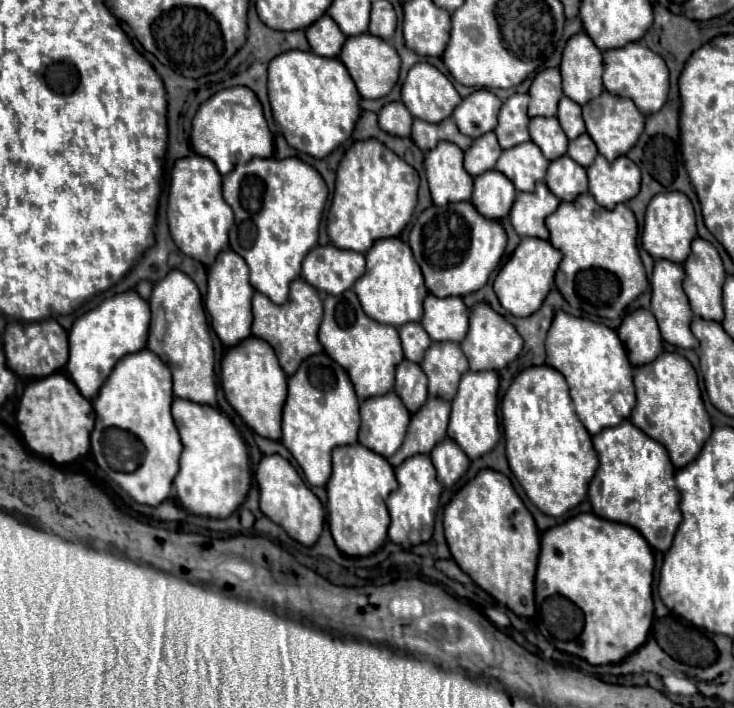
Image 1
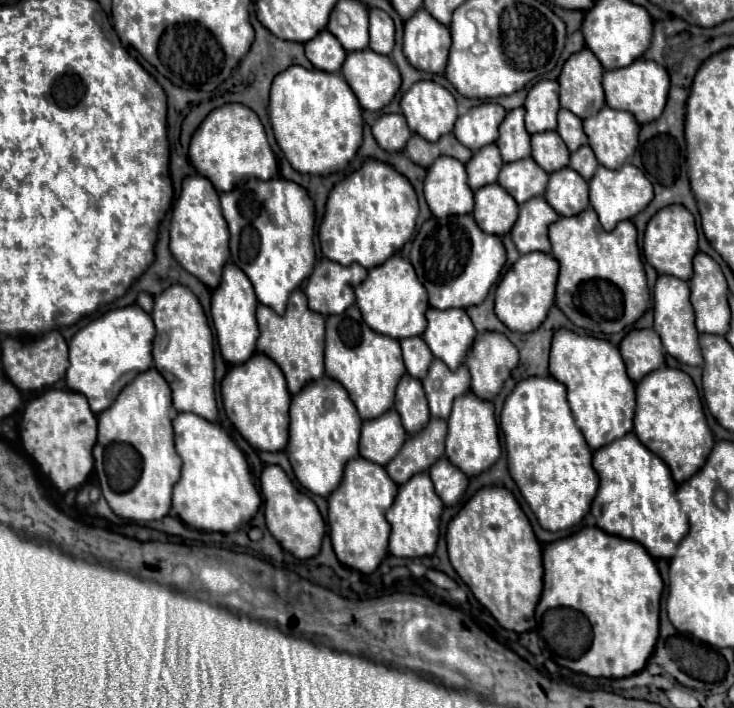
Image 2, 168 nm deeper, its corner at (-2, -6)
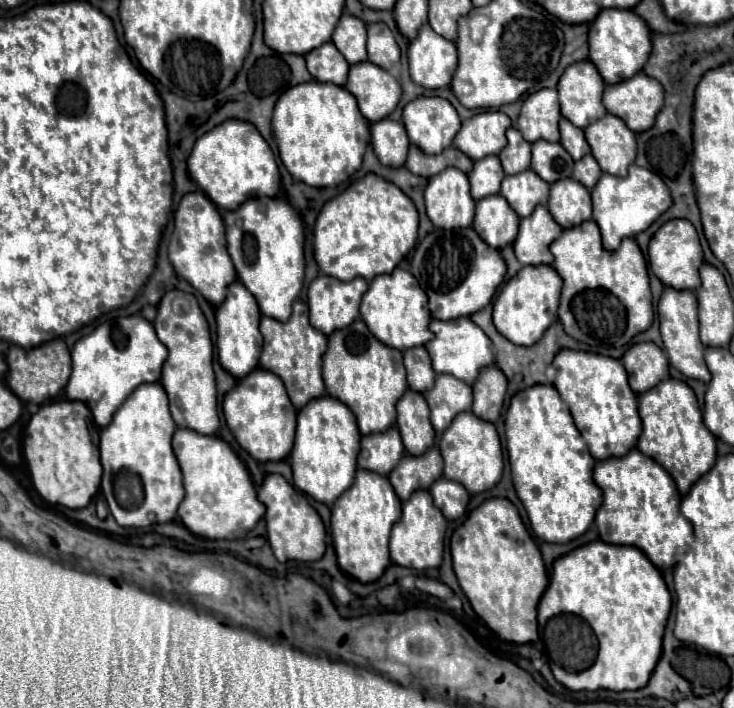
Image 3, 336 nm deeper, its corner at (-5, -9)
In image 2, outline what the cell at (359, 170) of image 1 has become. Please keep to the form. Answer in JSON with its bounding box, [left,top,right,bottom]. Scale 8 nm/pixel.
[319,159,419,269]

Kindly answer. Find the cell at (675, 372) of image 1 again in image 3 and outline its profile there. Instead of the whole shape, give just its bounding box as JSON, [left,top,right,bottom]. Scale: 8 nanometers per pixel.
[638,378,716,494]

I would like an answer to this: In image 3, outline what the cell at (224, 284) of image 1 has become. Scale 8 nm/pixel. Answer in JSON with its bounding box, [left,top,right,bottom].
[216,280,262,378]

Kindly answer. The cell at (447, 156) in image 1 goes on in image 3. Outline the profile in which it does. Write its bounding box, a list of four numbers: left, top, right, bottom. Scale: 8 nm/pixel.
[426,168,476,228]

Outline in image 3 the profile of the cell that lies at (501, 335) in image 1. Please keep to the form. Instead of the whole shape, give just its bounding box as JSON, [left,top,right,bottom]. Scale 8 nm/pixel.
[472,366,506,422]

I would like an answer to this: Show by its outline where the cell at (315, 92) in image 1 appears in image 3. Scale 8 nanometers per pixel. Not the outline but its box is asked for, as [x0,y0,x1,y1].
[272,82,368,188]

